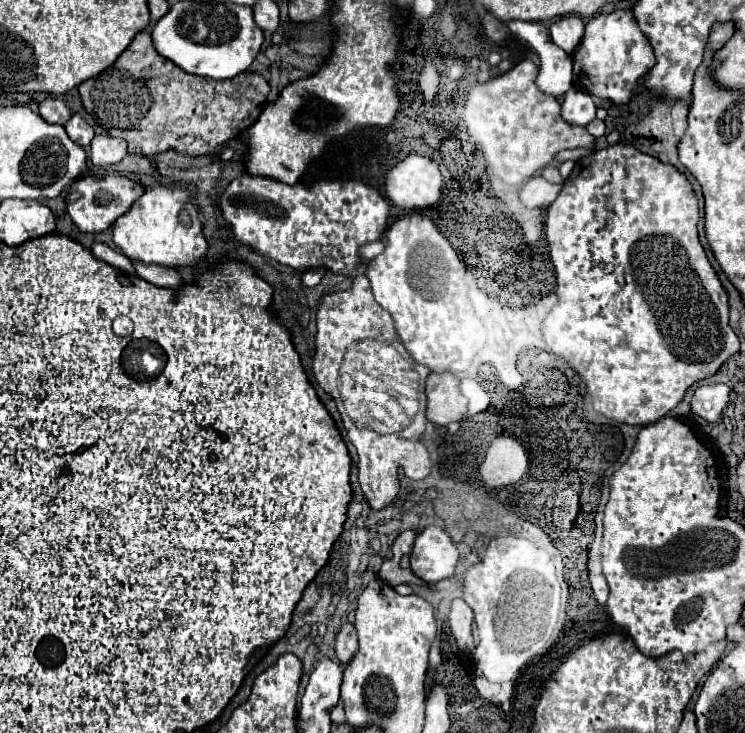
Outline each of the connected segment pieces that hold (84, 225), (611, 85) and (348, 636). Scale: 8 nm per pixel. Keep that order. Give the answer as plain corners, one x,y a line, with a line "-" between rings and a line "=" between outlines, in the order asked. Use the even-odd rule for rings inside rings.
84,176
72,184
66,204
70,206
70,218
80,232
104,232
132,206
132,202
136,202
138,194
142,192
142,186
126,176
=
616,10
610,14
596,14
586,22
582,42
572,54
574,88
588,92
612,104
628,104
640,80
656,64
648,38
638,28
632,10
=
344,622
334,642
334,652
336,652
336,658
340,660
340,666
346,666
350,658
356,654
356,650
358,650
356,628
350,622

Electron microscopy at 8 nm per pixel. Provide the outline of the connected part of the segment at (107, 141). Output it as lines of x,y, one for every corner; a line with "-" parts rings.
94,136
90,144
90,160
94,166
110,166
126,156
126,142
112,136

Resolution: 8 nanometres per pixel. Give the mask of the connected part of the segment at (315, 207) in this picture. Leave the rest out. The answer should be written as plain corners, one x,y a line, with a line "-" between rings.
242,174
230,182
220,204
238,242
296,270
326,268
334,274
350,274
362,264
358,248
380,240
390,214
380,192
358,180
320,180
308,188

